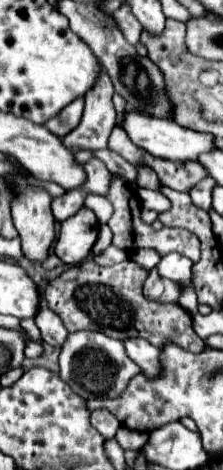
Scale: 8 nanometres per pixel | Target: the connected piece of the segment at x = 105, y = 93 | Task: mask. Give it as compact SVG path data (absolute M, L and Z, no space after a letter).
M102 73L96 87L90 89L90 93L86 93L84 97L86 101L84 115L80 125L76 127L76 129L84 129L84 133L68 133L62 139L66 149L70 151L72 149L90 149L90 151L108 149L108 137L116 125L112 95L114 95L114 89L110 85L110 79L106 77L106 73Z

